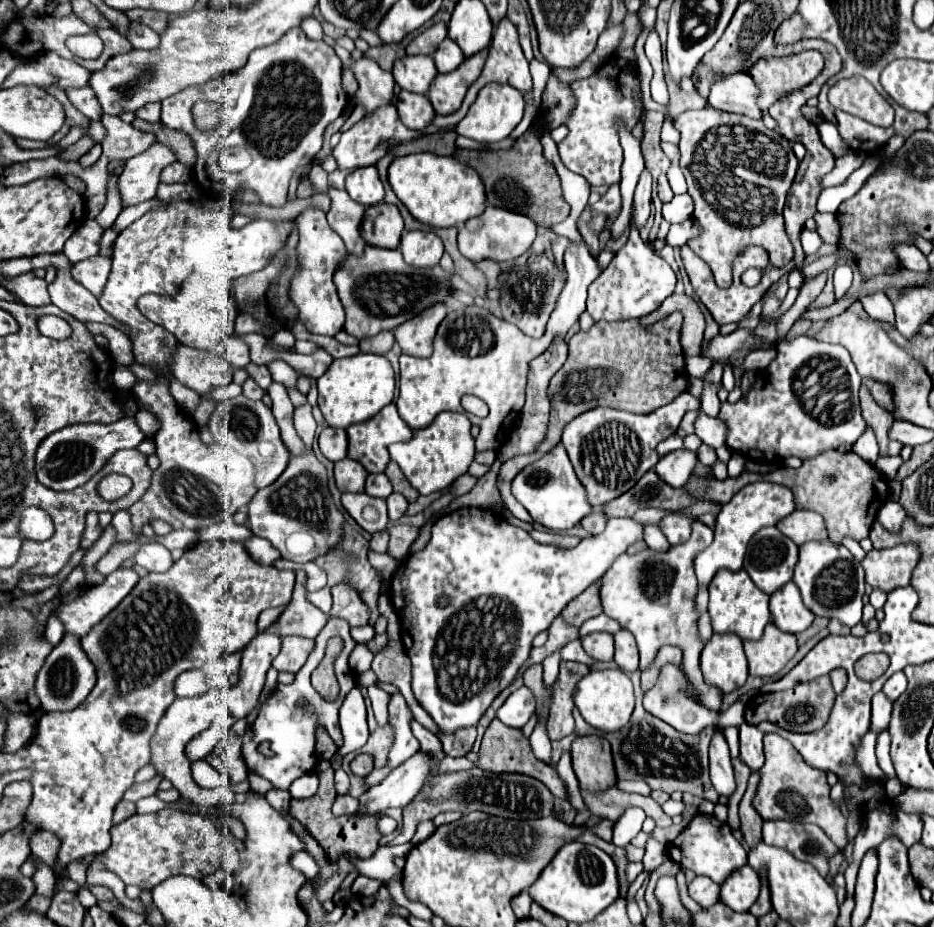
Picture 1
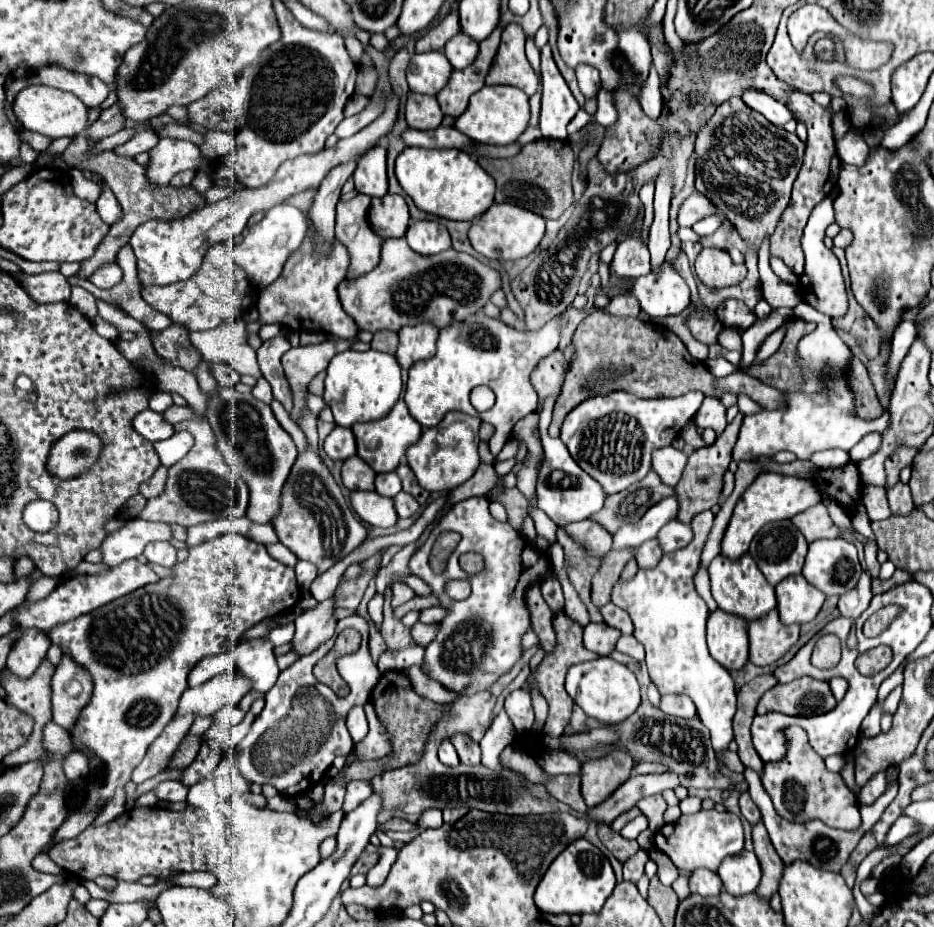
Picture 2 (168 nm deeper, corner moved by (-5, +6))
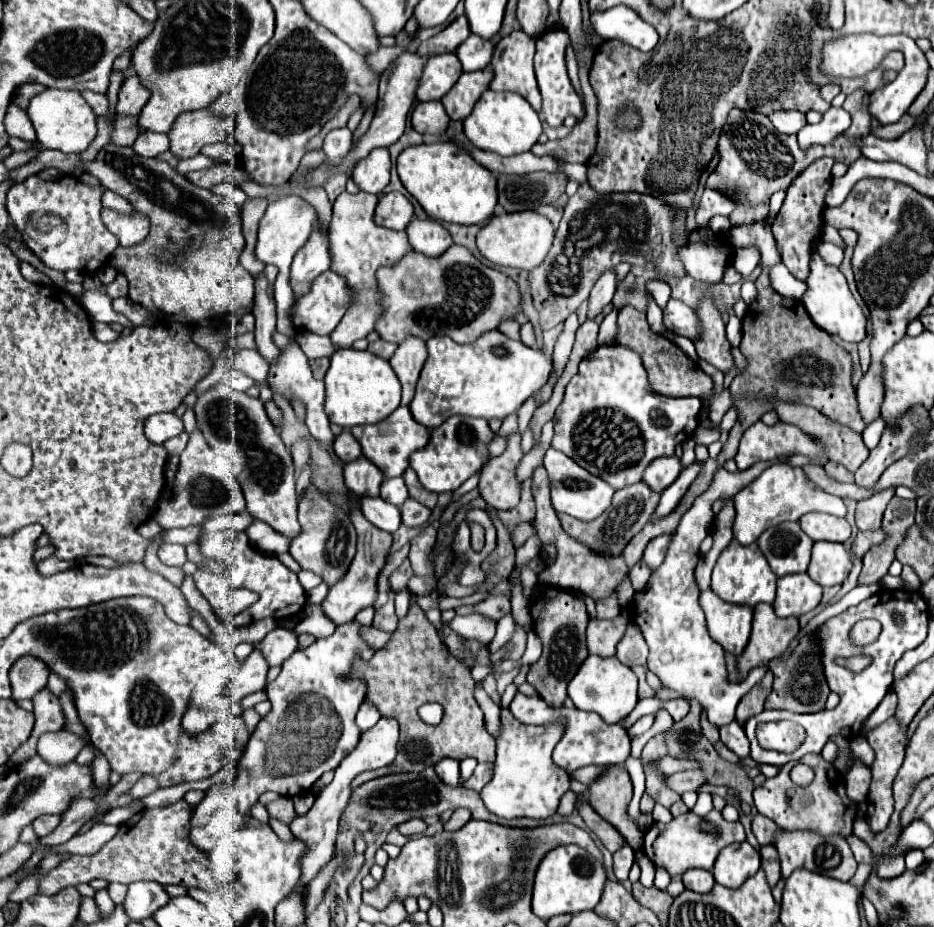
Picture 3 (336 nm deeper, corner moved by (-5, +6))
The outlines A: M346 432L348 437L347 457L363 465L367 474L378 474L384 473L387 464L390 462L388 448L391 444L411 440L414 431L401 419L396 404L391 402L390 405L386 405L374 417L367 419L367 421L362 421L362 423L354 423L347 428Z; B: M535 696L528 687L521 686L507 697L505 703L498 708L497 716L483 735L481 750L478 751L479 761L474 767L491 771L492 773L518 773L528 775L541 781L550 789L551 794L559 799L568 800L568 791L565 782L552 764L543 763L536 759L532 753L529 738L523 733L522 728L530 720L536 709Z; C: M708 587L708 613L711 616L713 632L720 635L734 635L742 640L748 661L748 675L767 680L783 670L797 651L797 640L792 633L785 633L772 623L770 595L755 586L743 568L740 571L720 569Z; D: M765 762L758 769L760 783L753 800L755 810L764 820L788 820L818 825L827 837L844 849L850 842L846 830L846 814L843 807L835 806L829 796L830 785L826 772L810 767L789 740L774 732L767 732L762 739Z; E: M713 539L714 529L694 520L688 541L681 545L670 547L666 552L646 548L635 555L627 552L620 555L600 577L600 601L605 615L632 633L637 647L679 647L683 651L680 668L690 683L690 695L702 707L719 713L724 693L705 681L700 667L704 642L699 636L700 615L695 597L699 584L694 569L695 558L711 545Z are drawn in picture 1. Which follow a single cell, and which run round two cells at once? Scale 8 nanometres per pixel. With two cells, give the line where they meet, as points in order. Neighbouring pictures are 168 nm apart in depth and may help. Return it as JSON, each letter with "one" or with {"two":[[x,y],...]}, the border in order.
{"A":"one","B":{"two":[[496,718],[508,726],[521,729]]},"C":{"two":[[770,620],[757,639],[742,640]]},"D":"one","E":"one"}

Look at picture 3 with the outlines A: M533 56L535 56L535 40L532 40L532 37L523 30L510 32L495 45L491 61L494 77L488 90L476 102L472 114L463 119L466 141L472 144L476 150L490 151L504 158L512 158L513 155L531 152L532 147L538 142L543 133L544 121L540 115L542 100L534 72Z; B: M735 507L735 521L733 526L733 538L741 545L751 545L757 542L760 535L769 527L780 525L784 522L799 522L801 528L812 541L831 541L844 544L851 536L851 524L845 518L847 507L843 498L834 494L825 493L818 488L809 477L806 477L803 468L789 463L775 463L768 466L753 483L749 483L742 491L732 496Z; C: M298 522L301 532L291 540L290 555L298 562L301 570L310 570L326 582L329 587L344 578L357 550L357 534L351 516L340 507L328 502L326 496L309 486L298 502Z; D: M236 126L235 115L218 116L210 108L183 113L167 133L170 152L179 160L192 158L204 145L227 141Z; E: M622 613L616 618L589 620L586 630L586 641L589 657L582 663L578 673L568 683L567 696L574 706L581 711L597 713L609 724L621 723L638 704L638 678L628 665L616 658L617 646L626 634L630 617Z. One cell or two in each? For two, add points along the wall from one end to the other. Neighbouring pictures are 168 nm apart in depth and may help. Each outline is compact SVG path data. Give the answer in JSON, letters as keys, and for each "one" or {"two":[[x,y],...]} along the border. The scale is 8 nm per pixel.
{"A":{"two":[[488,88],[497,91],[516,92],[539,115]]},"B":{"two":[[844,518],[827,512],[810,511],[799,521]]},"C":"one","D":"one","E":{"two":[[589,654],[602,656],[614,656]]}}

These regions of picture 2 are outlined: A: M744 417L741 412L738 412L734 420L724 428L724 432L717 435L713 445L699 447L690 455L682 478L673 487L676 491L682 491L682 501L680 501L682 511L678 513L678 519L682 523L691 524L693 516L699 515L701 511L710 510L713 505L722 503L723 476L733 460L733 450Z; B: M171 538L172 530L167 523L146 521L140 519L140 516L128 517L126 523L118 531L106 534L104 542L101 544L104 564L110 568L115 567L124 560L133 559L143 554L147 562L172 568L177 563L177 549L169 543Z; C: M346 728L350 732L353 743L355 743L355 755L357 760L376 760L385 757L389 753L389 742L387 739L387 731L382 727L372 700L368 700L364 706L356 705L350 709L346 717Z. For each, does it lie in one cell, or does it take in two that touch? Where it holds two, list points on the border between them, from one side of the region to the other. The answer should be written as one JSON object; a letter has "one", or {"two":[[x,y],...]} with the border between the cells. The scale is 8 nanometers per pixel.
{"A":"one","B":{"two":[[168,541],[156,540],[150,542],[143,549],[143,553]]},"C":{"two":[[363,706],[367,718],[368,732],[360,742],[355,744]]}}

